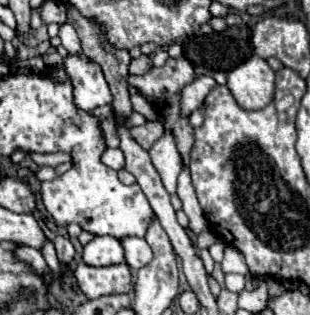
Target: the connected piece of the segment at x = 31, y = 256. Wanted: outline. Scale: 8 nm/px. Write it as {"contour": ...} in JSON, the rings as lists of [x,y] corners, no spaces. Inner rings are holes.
{"contour":[[[26,246],[26,248],[18,248],[18,250],[16,250],[16,256],[18,256],[22,262],[26,262],[30,268],[34,268],[38,274],[46,274],[46,272],[48,272],[46,260],[42,258],[40,250]]]}

